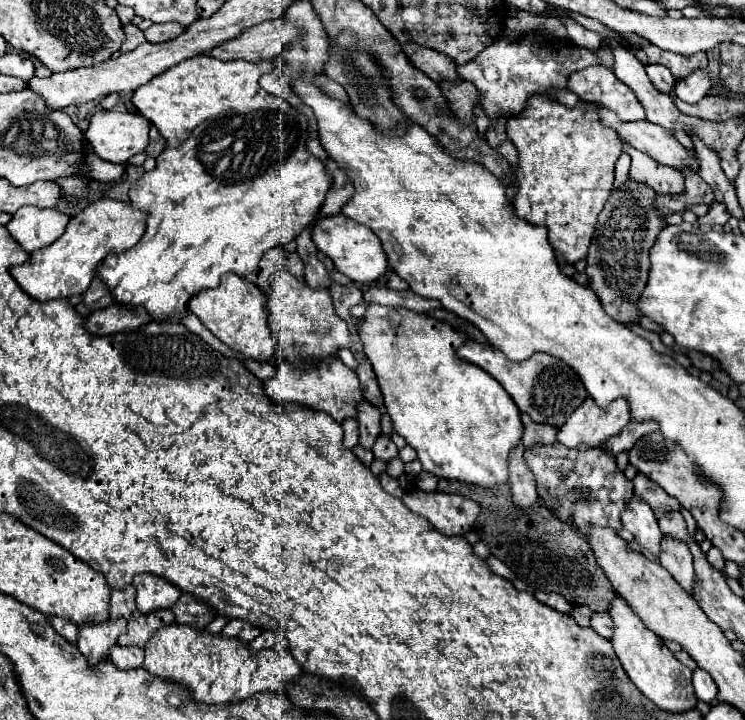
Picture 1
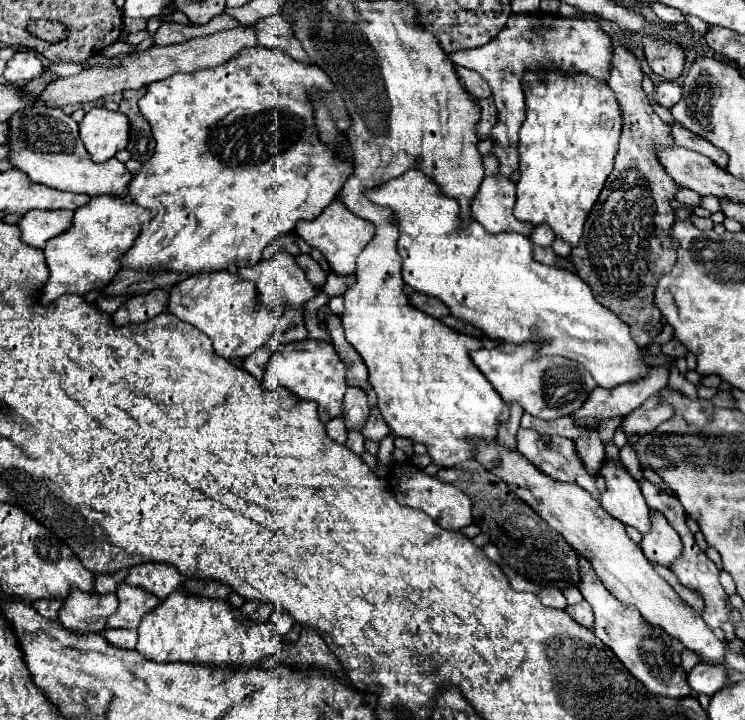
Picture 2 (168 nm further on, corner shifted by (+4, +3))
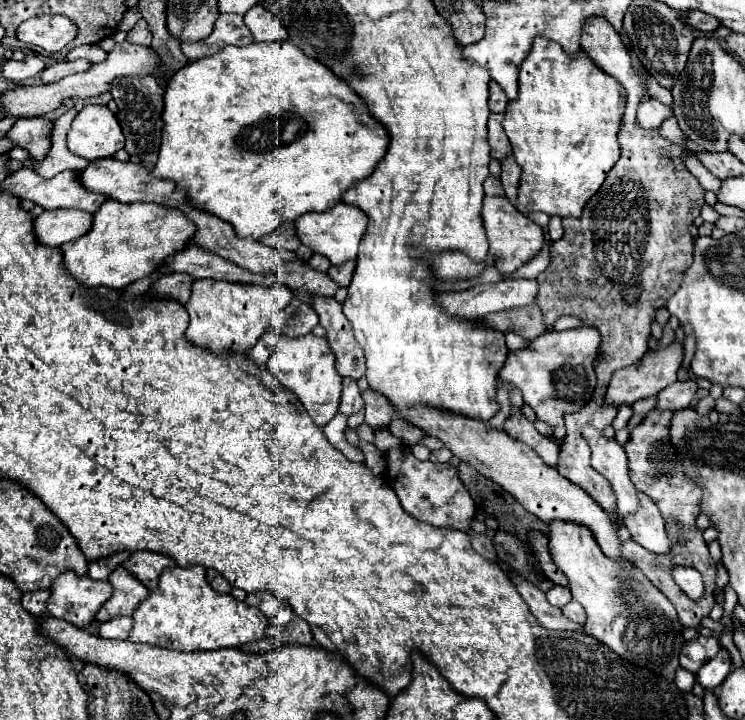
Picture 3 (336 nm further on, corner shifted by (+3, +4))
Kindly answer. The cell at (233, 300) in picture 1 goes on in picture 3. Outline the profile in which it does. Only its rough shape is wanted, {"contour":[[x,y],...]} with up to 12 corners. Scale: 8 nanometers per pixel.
{"contour":[[196,279],[186,337],[218,355],[248,353],[294,297]]}

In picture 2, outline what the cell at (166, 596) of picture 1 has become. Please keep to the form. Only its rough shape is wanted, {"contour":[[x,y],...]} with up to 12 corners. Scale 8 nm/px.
{"contour":[[171,564],[129,568],[125,582],[165,600],[183,584]]}

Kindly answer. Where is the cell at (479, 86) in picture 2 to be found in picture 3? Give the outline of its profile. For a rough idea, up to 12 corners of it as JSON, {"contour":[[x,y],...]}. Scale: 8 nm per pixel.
{"contour":[[490,79],[490,111],[504,113],[508,99]]}

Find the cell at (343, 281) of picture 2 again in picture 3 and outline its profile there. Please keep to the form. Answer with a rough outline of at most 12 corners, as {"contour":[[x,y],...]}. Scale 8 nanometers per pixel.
{"contour":[[354,261],[332,265],[328,277],[340,287],[348,287],[354,267]]}

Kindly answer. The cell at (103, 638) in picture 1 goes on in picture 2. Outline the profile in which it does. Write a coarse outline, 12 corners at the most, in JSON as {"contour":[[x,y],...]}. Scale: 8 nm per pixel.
{"contour":[[69,590],[57,614],[75,632],[103,632],[115,594]]}

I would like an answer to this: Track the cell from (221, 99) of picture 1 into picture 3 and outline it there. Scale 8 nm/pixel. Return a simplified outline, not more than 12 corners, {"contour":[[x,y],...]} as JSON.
{"contour":[[290,41],[164,87],[158,179],[262,239],[388,135]]}

